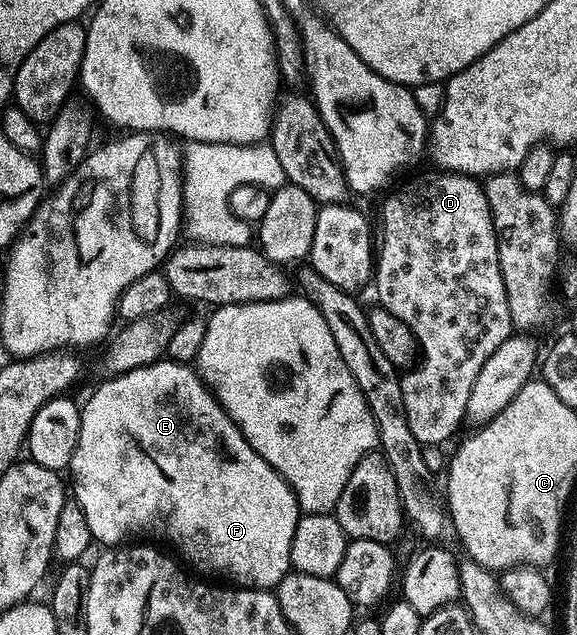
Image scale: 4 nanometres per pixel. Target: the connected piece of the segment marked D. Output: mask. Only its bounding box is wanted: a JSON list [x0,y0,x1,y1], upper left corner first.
[375,171,514,446]

